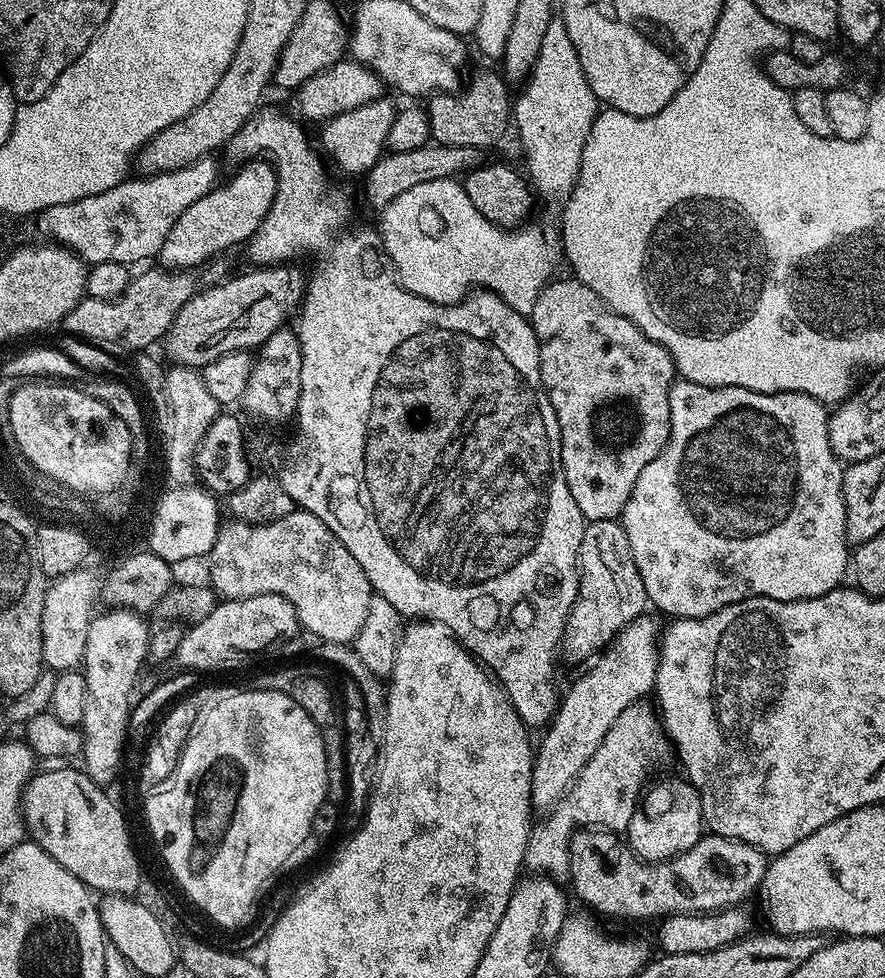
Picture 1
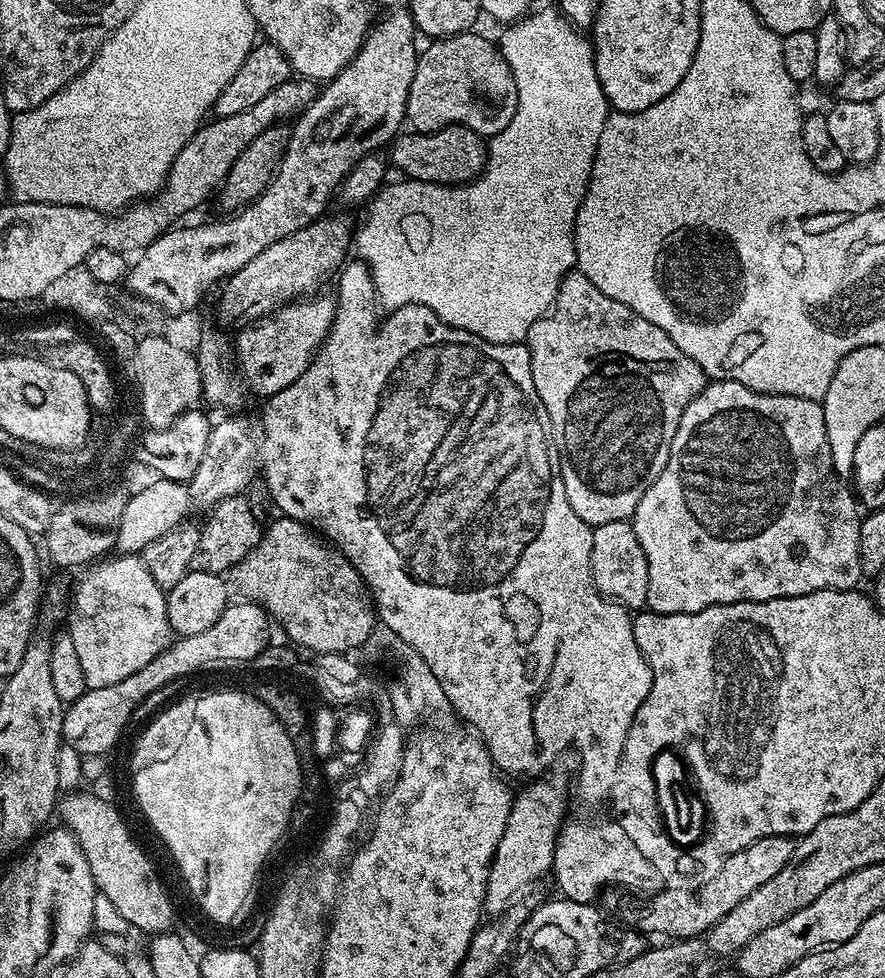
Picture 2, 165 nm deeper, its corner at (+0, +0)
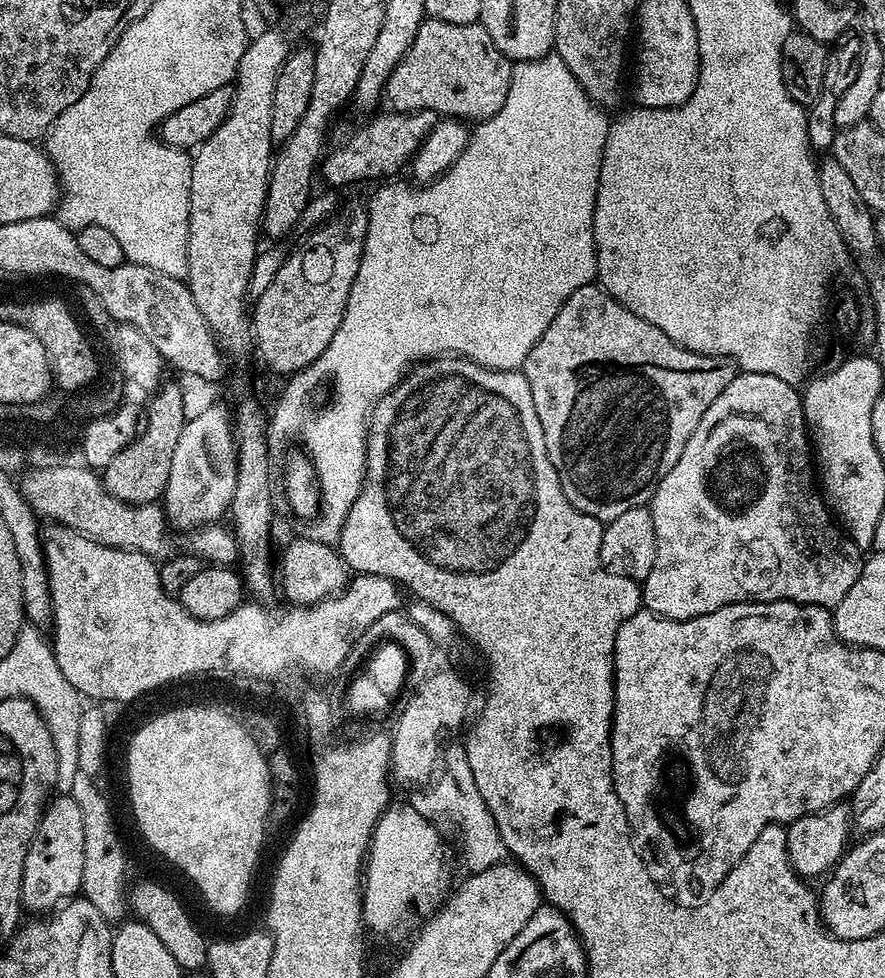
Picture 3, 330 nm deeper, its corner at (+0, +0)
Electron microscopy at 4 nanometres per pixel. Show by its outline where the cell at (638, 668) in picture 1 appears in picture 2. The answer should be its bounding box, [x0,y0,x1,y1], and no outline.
[484,771,570,918]

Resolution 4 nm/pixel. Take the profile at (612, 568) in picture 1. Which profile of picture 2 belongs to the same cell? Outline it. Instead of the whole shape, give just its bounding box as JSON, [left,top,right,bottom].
[592,520,648,610]

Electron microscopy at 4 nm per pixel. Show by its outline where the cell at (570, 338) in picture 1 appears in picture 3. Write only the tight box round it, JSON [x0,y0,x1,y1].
[522,282,738,522]

